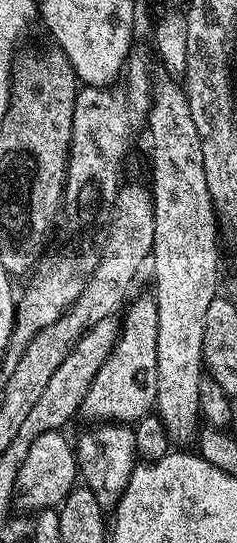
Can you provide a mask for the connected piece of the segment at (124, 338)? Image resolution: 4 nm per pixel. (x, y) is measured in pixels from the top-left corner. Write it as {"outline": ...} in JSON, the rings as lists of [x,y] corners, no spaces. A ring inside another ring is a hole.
{"outline":[[[146,293],[139,299],[131,298],[120,319],[118,339],[112,353],[100,365],[92,385],[82,402],[81,414],[98,423],[134,425],[155,410],[158,402],[158,378],[156,377],[156,301]]]}

